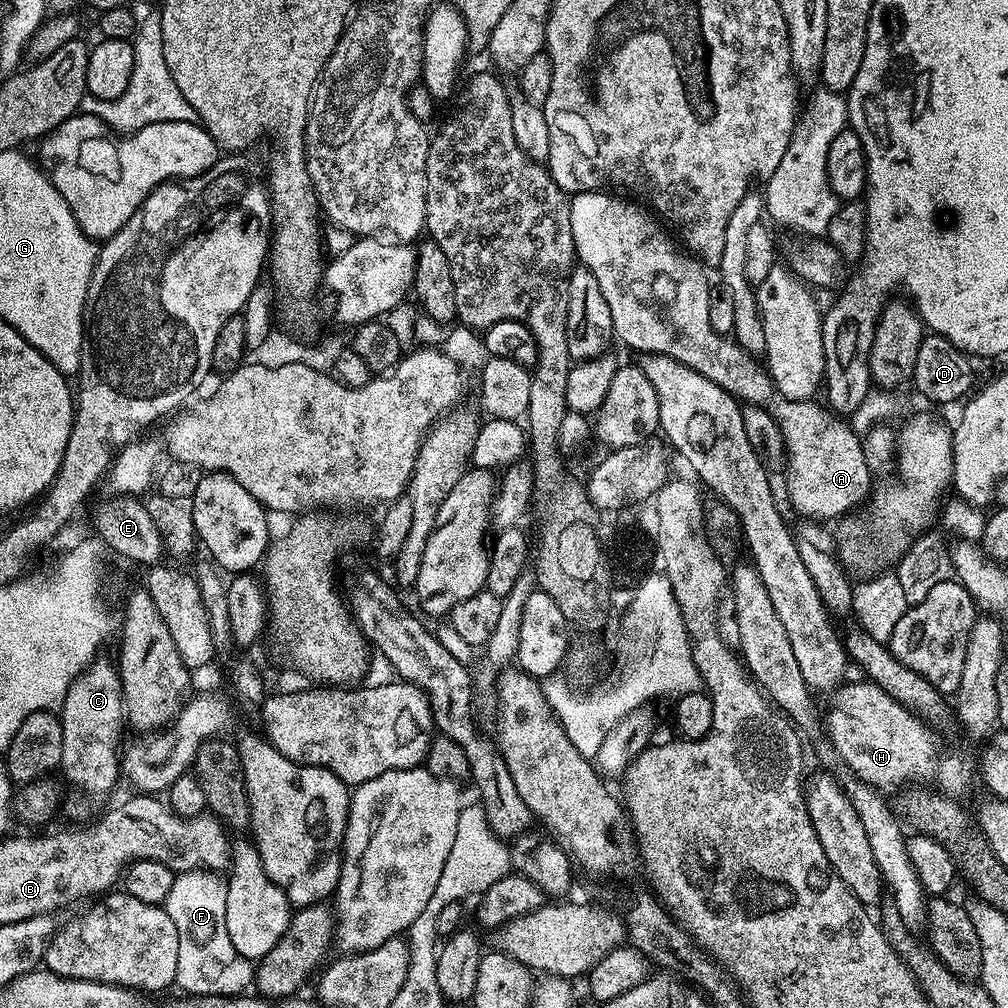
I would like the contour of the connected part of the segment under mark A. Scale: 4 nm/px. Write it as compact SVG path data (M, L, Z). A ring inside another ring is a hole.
M815 399L807 400L784 400L781 403L781 408L776 412L776 420L780 423L780 436L784 439L784 452L788 455L788 500L792 503L792 508L798 515L804 516L800 518L807 518L812 522L829 522L835 521L837 518L843 517L845 514L851 513L857 506L863 505L870 495L870 489L873 487L874 479L873 473L869 469L869 459L863 456L863 446L861 444L861 437L856 434L855 430L848 424L843 424L843 419L834 418L834 413L831 408L825 406L823 403L815 404Z

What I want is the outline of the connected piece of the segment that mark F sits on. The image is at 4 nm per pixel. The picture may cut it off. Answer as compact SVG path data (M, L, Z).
M196 869L194 871L181 872L177 875L174 886L170 890L170 894L163 902L163 908L170 914L170 922L174 922L174 930L178 930L178 970L176 971L175 987L181 993L191 994L194 996L239 996L245 990L251 989L254 984L254 976L252 980L252 966L253 961L244 957L234 948L234 943L230 940L230 934L227 933L226 928L226 898L227 898L227 879L213 869Z

